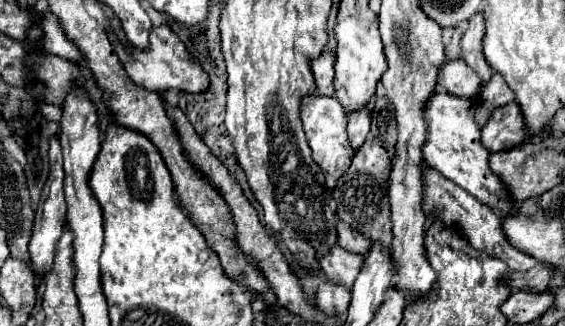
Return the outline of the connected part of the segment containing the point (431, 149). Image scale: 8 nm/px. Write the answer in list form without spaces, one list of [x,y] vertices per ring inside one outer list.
[[[434,93],[424,109],[424,117],[428,123],[428,141],[422,149],[424,161],[426,165],[430,165],[430,169],[440,171],[446,179],[454,181],[478,201],[494,209],[502,219],[506,219],[518,213],[518,205],[488,165],[490,151],[480,141],[480,125],[474,119],[474,111],[476,103],[470,99],[454,97],[450,93]]]

